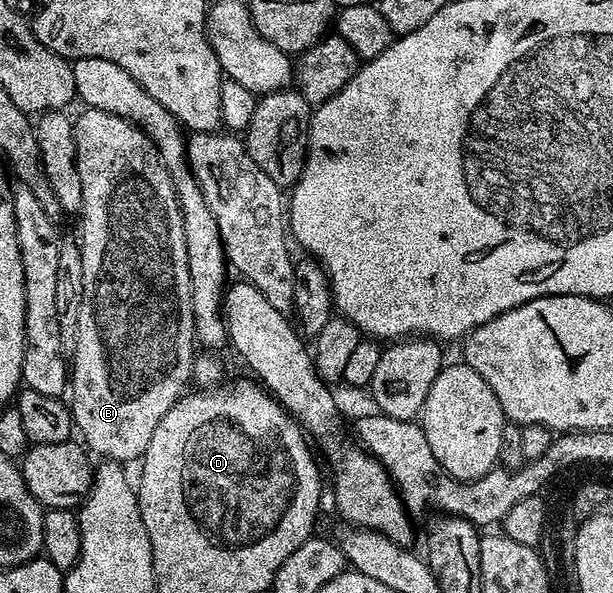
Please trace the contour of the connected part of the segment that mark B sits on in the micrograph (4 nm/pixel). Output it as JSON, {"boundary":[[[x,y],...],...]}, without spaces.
{"boundary":[[[84,108],[81,109],[81,111],[80,115],[75,115],[74,125],[72,127],[74,140],[76,141],[78,176],[82,180],[82,204],[84,205],[82,219],[84,218],[84,227],[81,228],[80,239],[78,239],[80,255],[82,256],[82,309],[80,309],[78,319],[78,336],[76,337],[76,343],[70,347],[70,409],[75,429],[78,431],[78,434],[81,434],[79,437],[82,439],[83,445],[87,447],[93,455],[101,454],[99,457],[109,462],[129,464],[128,462],[134,461],[133,463],[135,463],[137,460],[143,459],[144,453],[146,452],[146,444],[150,444],[150,436],[154,436],[154,428],[158,428],[158,423],[162,421],[162,416],[166,416],[166,412],[170,412],[170,408],[174,408],[174,404],[185,393],[186,387],[184,387],[184,385],[189,385],[189,382],[192,379],[192,364],[197,357],[198,350],[194,345],[196,329],[194,328],[194,316],[192,315],[190,272],[188,271],[188,261],[186,260],[186,232],[184,231],[184,225],[182,224],[180,205],[176,199],[176,185],[174,185],[172,177],[170,177],[168,170],[164,167],[164,161],[160,159],[160,154],[156,150],[156,145],[148,139],[147,132],[141,130],[139,125],[130,121],[130,119],[123,118],[122,116],[114,116],[110,112],[102,112],[101,110],[94,110],[91,108]]]}

